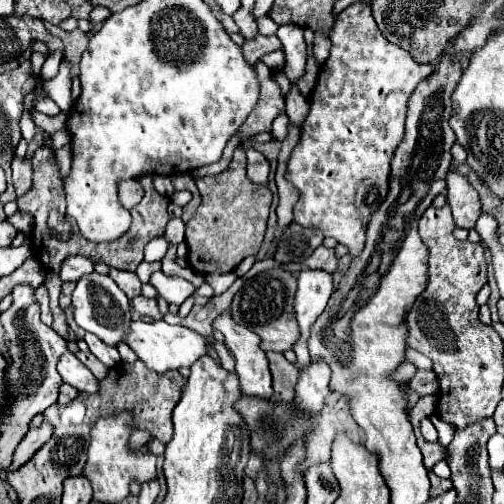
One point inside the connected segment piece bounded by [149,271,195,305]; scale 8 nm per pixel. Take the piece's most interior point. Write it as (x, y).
(175, 289)

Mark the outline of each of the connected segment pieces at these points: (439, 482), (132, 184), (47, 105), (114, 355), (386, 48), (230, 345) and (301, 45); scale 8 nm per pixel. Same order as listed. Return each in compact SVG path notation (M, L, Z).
M433 471L429 473L429 479L431 479L431 497L437 497L439 493L445 493L447 489L453 487L451 479L441 479L441 477L437 477Z
M131 179L131 181L119 181L117 187L119 187L119 189L117 189L119 203L121 203L125 209L135 207L135 205L141 201L141 197L143 197L143 189L139 187L139 183L137 183L135 179Z
M44 98L37 101L36 109L49 116L57 116L60 113L60 108L51 98Z
M85 333L83 339L85 339L85 343L89 345L91 353L93 353L101 363L105 363L107 367L115 367L117 363L121 363L121 355L119 355L117 347L111 347L111 345L103 343L97 335L91 335L91 333Z
M363 3L349 5L337 15L329 39L333 43L331 57L321 65L317 85L309 99L311 111L301 127L301 139L291 153L285 177L299 191L295 223L307 229L319 229L325 237L337 239L349 249L349 257L357 259L365 247L365 231L371 215L389 193L391 159L405 135L409 97L423 79L431 77L433 65L417 63L409 51L389 43L377 29L371 7L363 7Z
M219 315L215 327L225 335L225 345L235 357L235 373L241 381L241 393L247 397L271 399L271 373L267 357L259 347L259 335L235 323L231 315Z
M281 25L277 37L283 43L285 51L285 75L289 79L299 79L305 73L307 45L303 41L303 27L299 25Z

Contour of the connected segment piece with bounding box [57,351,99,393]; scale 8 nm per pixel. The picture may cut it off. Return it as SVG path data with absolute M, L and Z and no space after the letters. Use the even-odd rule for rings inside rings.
M69 351L61 355L57 371L63 377L63 381L69 383L69 385L73 385L77 391L97 393L97 389L99 389L97 379L91 375L91 371L73 353L69 353Z

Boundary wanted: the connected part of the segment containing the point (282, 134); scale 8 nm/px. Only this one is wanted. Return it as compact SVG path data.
M283 110L283 113L279 115L272 124L272 134L275 139L282 142L288 133L288 126L290 120L286 114L286 111Z

